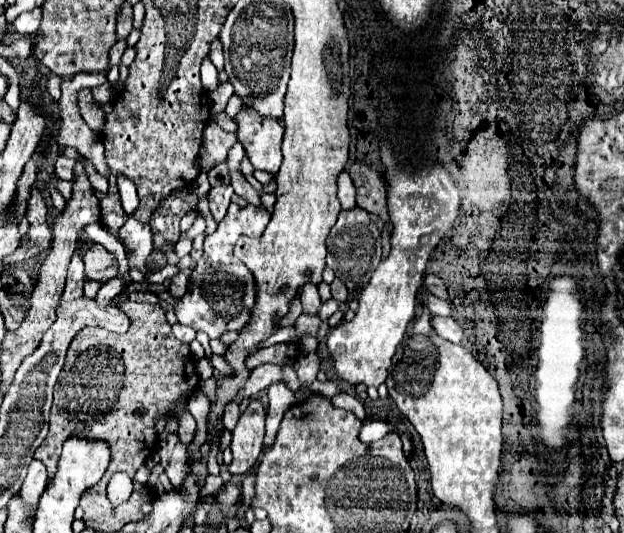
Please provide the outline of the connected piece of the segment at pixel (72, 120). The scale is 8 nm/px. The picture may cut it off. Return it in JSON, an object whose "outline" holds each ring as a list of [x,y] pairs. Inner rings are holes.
{"outline":[[[77,73],[61,81],[61,99],[59,99],[61,125],[55,135],[55,141],[61,147],[75,147],[83,157],[95,163],[95,167],[103,177],[107,177],[101,139],[97,137],[97,133],[93,133],[87,127],[77,107],[77,93],[81,89],[89,85],[103,85],[103,83],[107,83],[105,73]]]}

